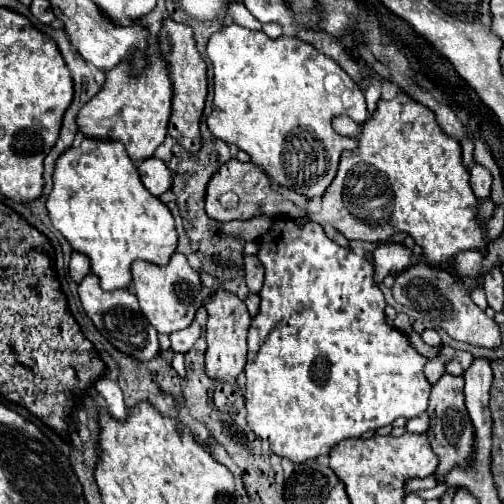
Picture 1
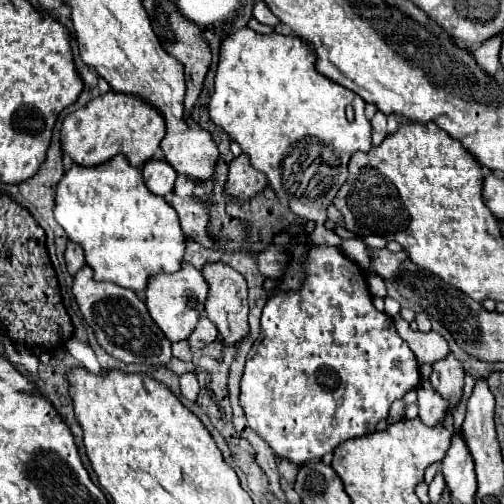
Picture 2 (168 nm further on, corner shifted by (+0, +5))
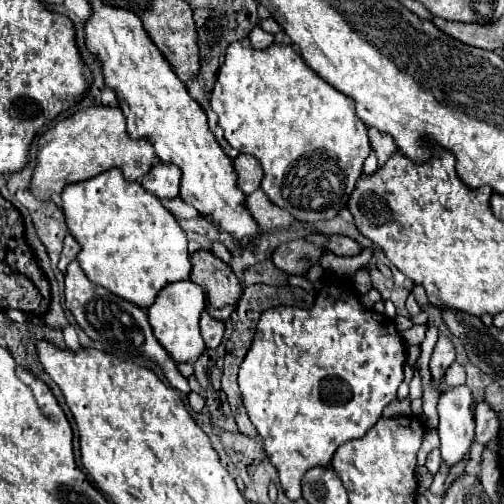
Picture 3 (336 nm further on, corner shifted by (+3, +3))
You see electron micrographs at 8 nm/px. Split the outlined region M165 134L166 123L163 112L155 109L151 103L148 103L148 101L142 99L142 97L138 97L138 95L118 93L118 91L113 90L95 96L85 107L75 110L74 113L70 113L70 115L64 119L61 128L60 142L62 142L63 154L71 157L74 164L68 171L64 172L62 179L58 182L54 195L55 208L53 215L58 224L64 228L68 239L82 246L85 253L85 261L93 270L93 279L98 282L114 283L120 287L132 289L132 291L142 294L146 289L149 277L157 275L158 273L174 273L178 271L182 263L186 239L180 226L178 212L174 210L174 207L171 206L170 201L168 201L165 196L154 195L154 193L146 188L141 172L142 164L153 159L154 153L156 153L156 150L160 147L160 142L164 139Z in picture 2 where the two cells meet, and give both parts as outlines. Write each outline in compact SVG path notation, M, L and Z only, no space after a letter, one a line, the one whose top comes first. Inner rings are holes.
M109 90L65 117L60 142L63 154L71 157L74 164L100 165L116 155L123 155L131 165L141 168L142 164L153 159L165 134L163 112L138 95Z
M116 155L100 165L73 164L58 182L54 201L54 218L64 228L68 239L82 246L85 261L93 270L93 279L98 282L114 283L142 294L152 275L178 271L186 241L178 212L165 196L154 195L146 188L141 168L131 165L123 155Z

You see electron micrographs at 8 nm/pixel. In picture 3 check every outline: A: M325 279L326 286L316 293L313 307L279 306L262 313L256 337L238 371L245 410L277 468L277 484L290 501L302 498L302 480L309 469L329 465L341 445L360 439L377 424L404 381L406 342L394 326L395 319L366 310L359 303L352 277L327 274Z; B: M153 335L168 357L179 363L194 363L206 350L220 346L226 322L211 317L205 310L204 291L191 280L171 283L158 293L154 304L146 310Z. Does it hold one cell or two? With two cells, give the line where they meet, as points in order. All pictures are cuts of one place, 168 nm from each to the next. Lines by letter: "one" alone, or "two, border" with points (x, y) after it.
A: one
B: two, border (204, 309), (199, 317), (199, 331), (207, 349)

